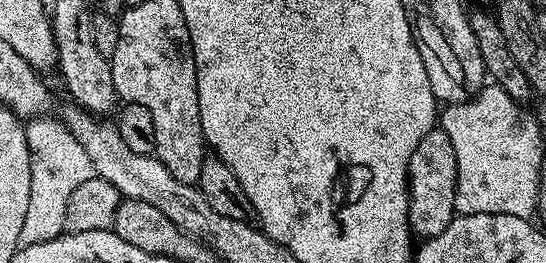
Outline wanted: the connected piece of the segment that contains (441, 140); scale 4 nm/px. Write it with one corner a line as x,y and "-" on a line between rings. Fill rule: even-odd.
435,129
416,145
416,153
410,158
410,174
408,186
410,188
410,229
415,236
422,235
423,240
436,237
448,229
448,225
456,217
454,198
458,184
458,166
456,153
452,149
452,141
448,133

